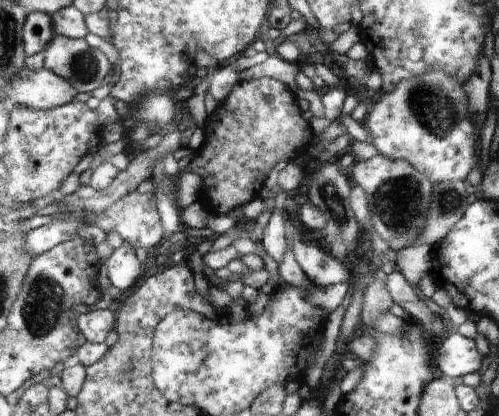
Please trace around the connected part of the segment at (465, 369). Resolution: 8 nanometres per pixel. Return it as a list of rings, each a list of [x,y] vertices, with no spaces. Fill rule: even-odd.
[[[451,331],[438,349],[438,367],[444,377],[456,378],[478,372],[482,367],[482,355],[474,340]]]

